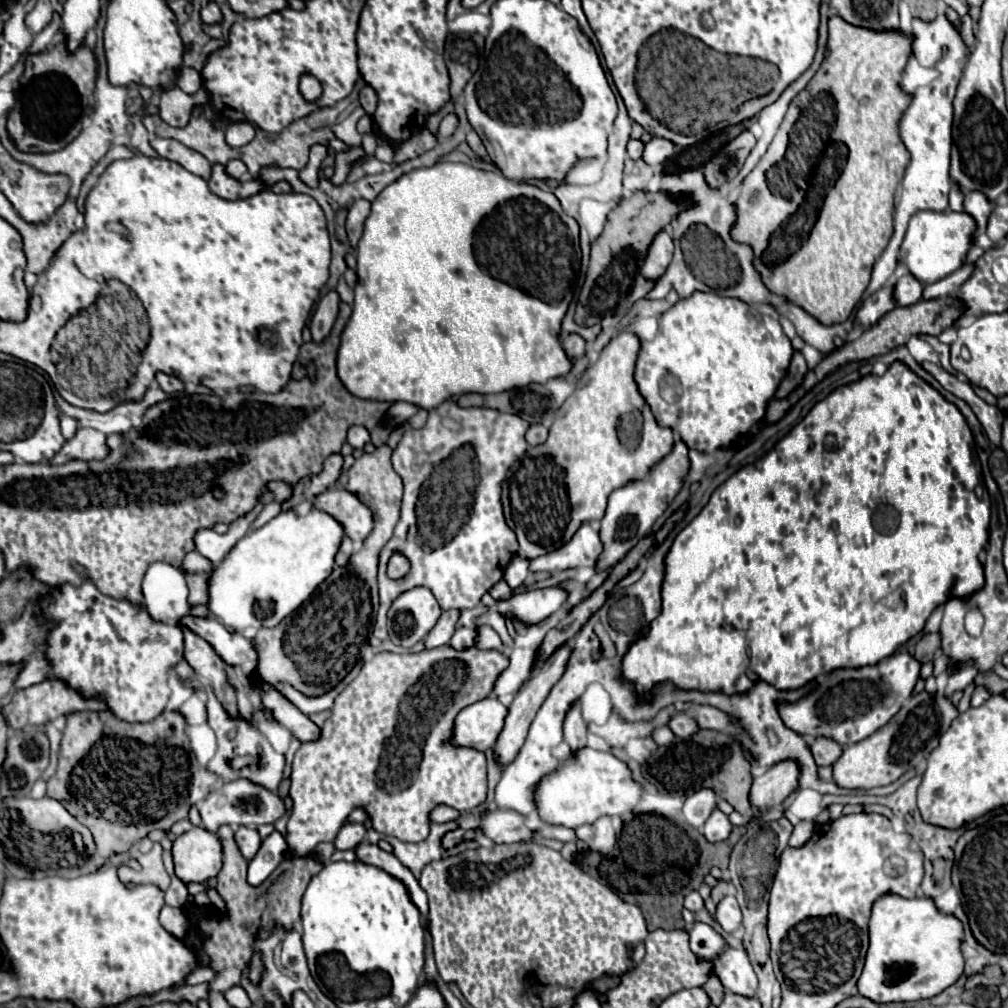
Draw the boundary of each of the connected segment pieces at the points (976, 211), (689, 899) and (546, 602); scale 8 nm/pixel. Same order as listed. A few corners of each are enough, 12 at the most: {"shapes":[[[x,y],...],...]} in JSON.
{"shapes":[[[981,192],[965,194],[963,212],[975,220],[975,240],[985,232],[993,204]],[[689,892],[685,896],[687,910],[699,912],[703,908],[703,898],[699,892]],[[563,586],[517,592],[499,600],[507,620],[535,626],[567,602]]]}

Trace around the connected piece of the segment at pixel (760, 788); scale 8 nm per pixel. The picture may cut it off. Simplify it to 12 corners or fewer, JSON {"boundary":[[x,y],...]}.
{"boundary":[[793,760],[771,766],[751,784],[755,810],[779,808],[797,788]]}

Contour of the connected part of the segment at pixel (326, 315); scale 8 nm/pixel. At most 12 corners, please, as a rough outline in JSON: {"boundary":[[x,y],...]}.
{"boundary":[[331,290],[319,300],[311,334],[321,342],[331,332],[339,294]]}

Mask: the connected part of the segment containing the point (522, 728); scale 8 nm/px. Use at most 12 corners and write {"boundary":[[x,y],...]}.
{"boundary":[[571,644],[539,664],[509,706],[495,744],[507,766],[539,706],[563,676]]}

